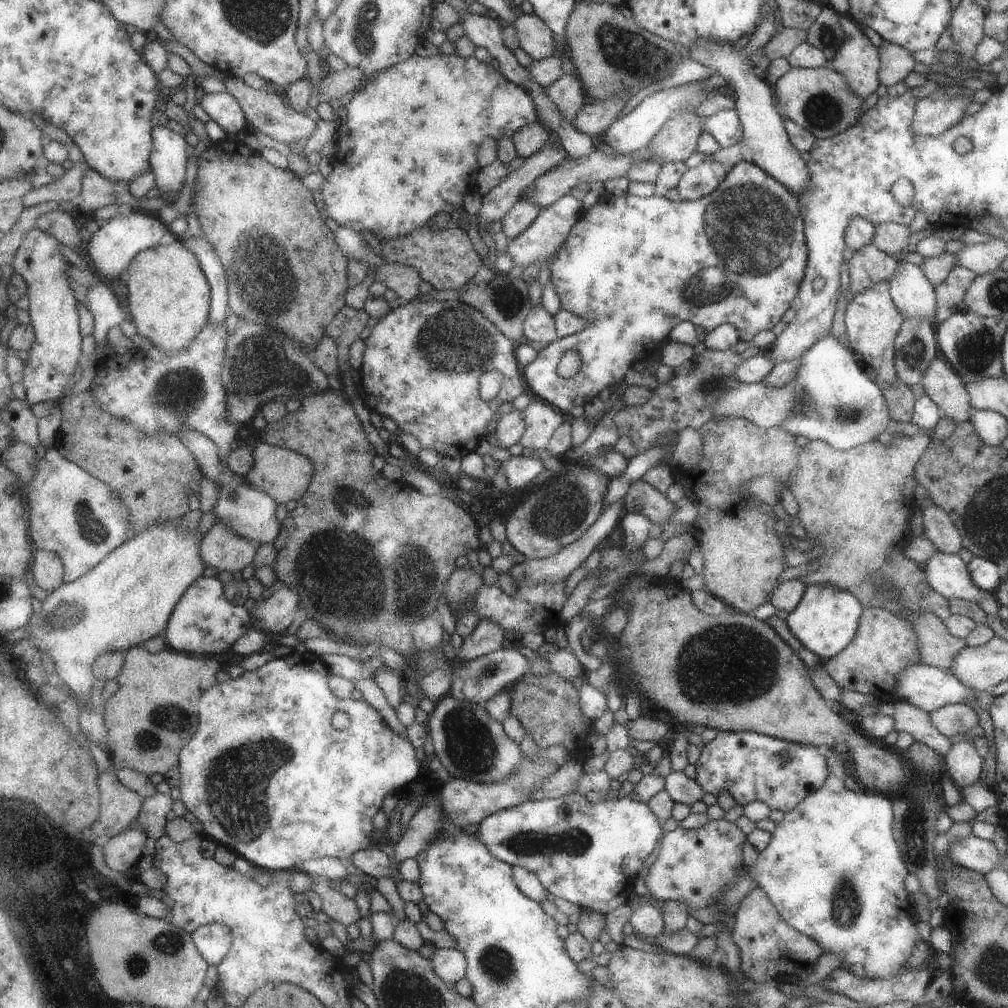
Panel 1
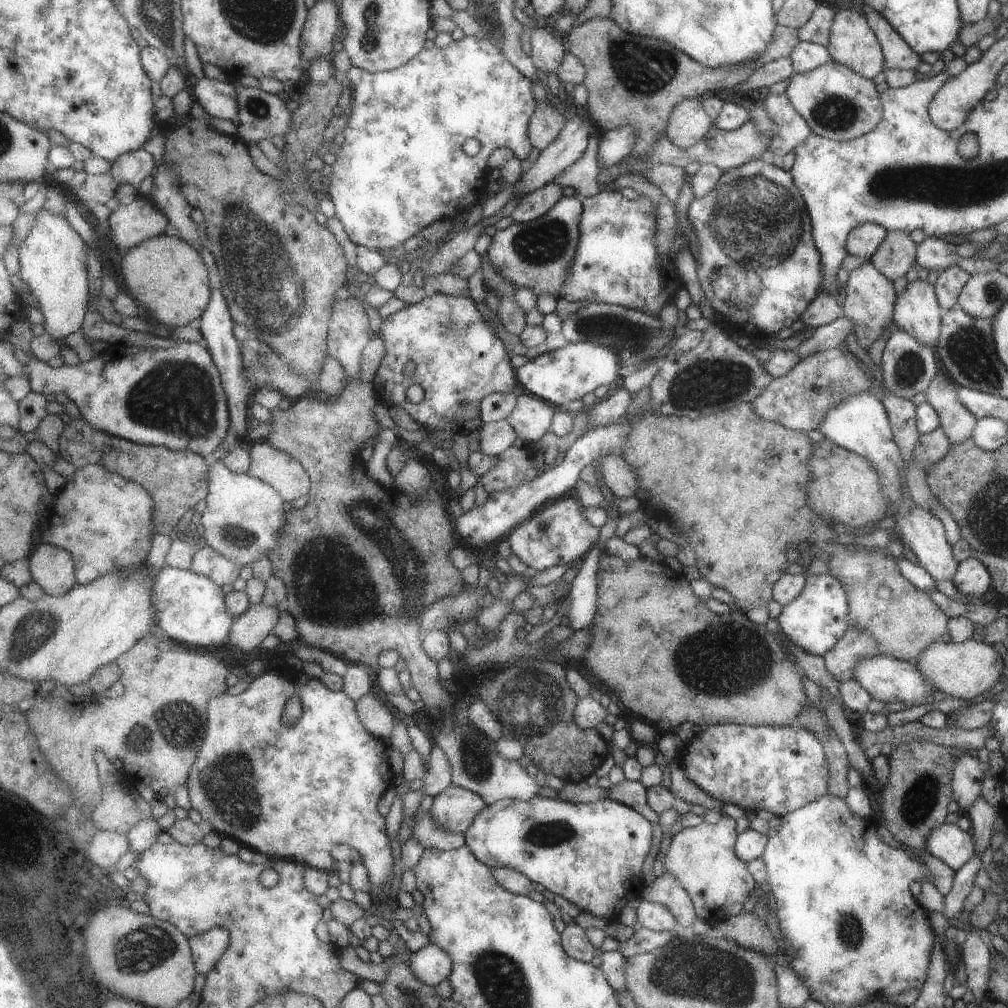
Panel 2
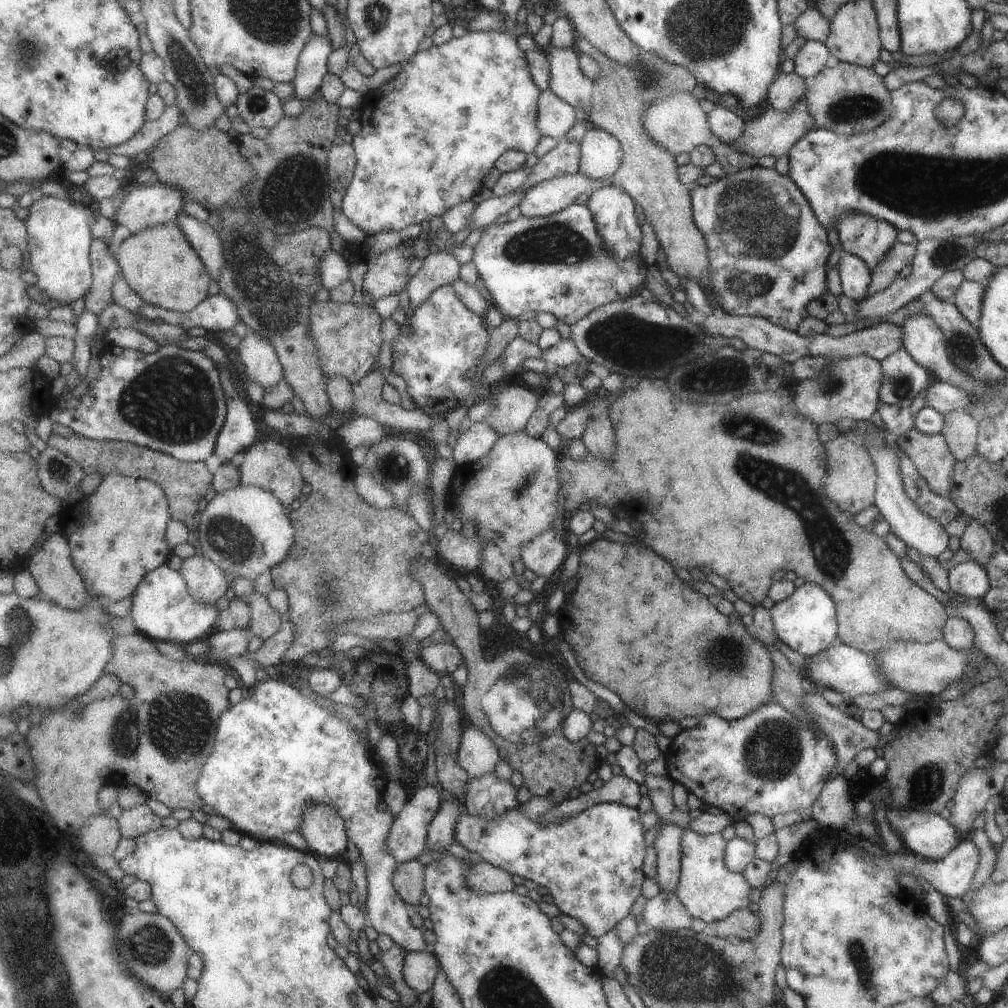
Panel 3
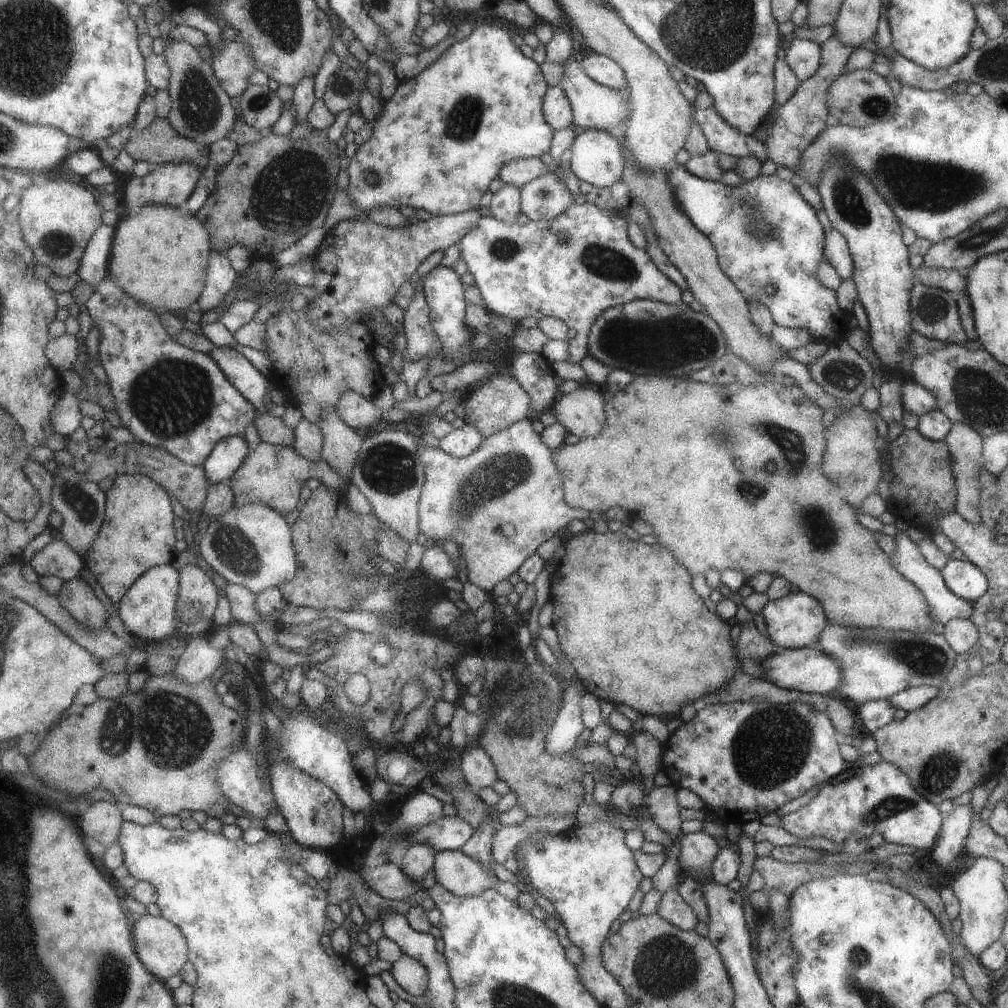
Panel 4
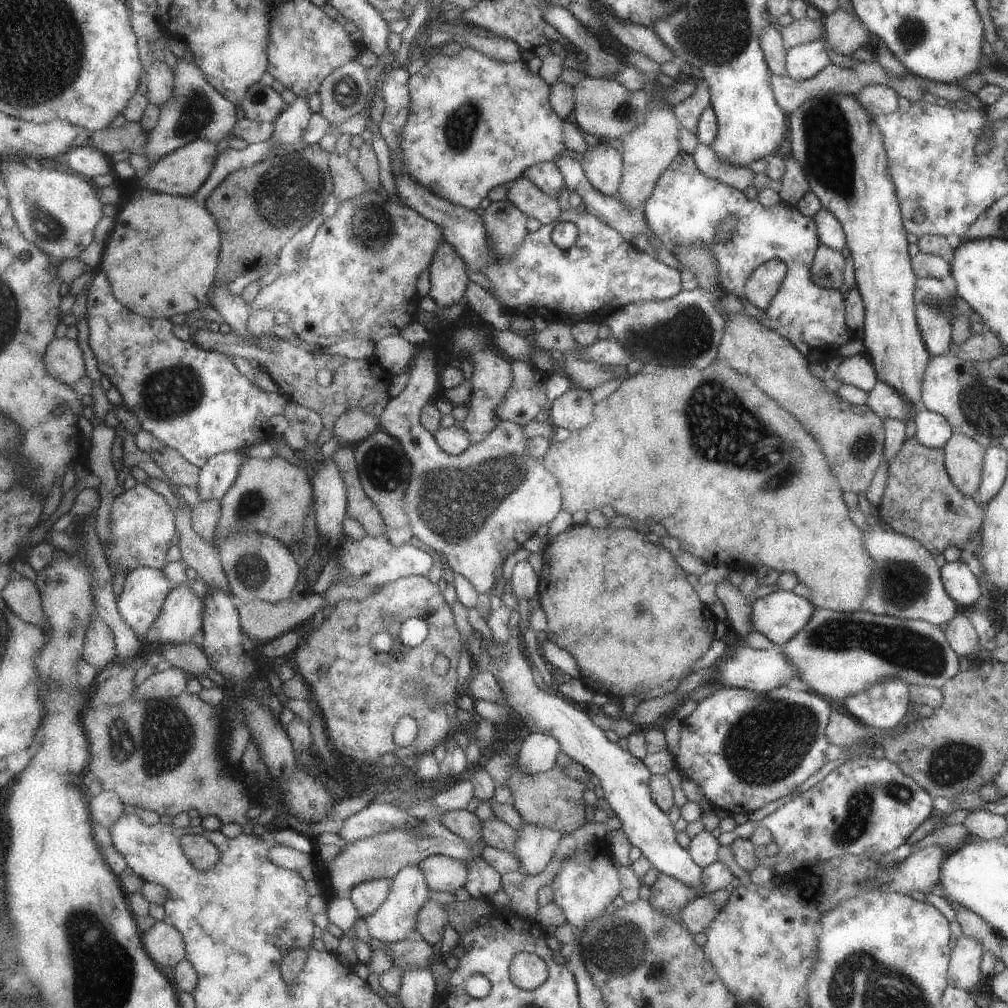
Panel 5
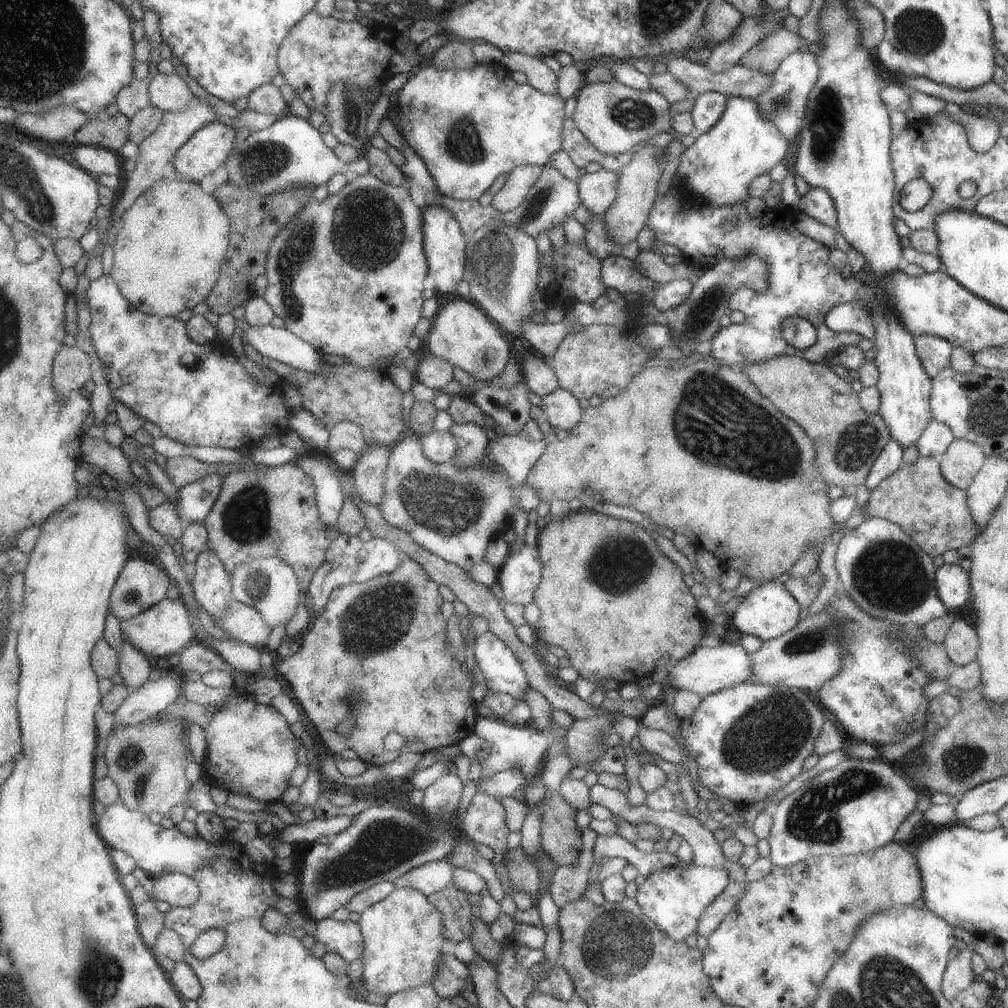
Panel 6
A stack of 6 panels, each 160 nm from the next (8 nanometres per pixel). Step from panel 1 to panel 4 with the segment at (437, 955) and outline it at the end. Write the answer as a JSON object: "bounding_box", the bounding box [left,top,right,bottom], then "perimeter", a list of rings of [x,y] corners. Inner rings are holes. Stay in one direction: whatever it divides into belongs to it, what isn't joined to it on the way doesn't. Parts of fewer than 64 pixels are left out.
{"bounding_box":[391,955,430,996],"perimeter":[[[404,955],[391,968],[391,974],[395,983],[411,995],[421,996],[428,991],[430,974],[419,959]]]}

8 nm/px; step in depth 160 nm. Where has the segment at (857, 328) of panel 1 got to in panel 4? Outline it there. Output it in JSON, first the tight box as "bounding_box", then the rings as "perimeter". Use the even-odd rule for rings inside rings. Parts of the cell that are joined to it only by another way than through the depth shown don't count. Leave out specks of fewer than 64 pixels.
{"bounding_box":[823,230,853,281],"perimeter":[[[835,230],[824,232],[824,234],[823,259],[839,276],[839,280],[844,281],[851,278],[853,262],[843,236]]]}

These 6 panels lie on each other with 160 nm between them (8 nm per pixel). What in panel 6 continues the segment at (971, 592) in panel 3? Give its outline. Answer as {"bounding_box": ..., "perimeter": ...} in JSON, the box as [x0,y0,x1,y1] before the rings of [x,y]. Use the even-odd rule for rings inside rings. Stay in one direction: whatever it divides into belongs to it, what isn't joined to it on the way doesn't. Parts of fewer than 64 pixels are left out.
{"bounding_box":[933,563,970,614],"perimeter":[[[943,563],[935,569],[933,582],[937,598],[947,612],[957,614],[961,606],[970,599],[968,573],[963,571],[957,563],[954,565]]]}

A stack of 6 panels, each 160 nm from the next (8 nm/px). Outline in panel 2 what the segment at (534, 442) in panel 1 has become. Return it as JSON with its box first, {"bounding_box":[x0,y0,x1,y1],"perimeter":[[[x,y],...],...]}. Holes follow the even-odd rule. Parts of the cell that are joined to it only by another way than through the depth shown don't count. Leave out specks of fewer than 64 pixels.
{"bounding_box":[506,394,557,445],"perimeter":[[[520,394],[515,410],[506,419],[516,430],[523,445],[529,445],[550,431],[556,411],[557,408],[543,398],[539,400],[531,394]]]}

